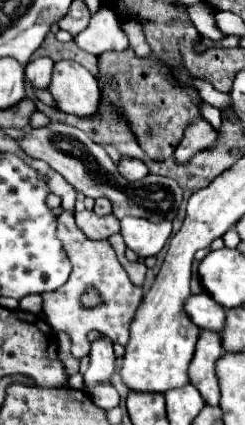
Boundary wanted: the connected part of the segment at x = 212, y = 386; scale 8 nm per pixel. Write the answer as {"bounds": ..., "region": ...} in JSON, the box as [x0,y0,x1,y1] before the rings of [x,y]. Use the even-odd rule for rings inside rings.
{"bounds":[189,330,223,406],"region":[[[201,330],[195,346],[193,360],[189,364],[189,382],[201,392],[205,404],[217,406],[221,392],[215,376],[215,360],[223,354],[219,334],[211,330]]]}

